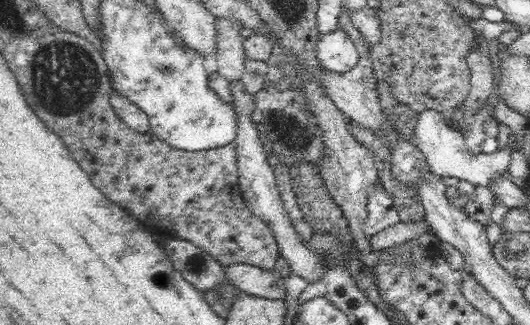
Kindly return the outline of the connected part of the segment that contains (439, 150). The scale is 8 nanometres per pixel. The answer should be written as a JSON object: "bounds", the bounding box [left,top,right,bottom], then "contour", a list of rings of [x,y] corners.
{"bounds":[413,109,512,187],"contour":[[[426,109],[418,113],[413,132],[413,142],[426,155],[426,161],[428,161],[430,169],[438,177],[456,176],[456,178],[467,180],[474,185],[487,187],[494,177],[508,171],[510,156],[512,156],[512,147],[509,145],[501,150],[496,149],[492,153],[472,154],[465,147],[462,132],[458,128],[451,127],[445,121],[445,116],[434,109]]]}

